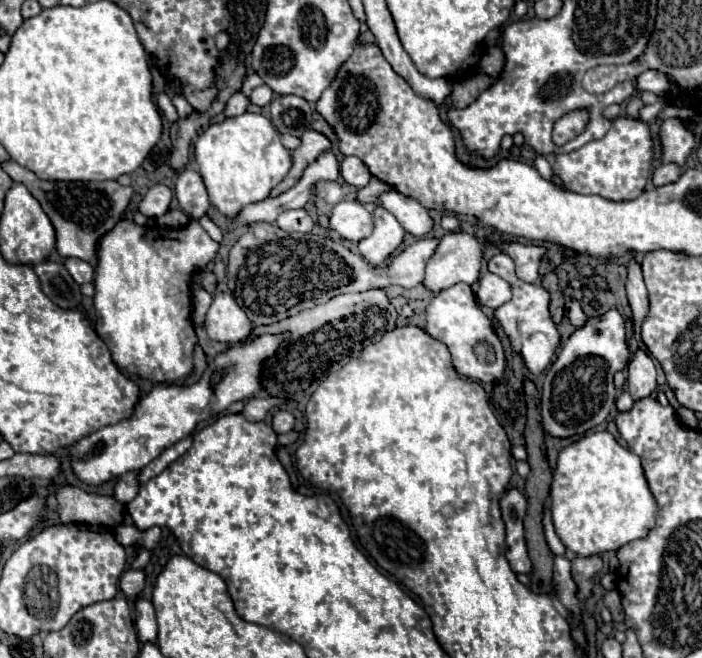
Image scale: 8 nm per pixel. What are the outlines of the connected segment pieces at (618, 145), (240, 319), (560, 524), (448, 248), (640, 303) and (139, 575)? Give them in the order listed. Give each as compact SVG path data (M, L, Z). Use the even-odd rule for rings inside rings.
M617 116L601 140L593 140L569 154L559 154L555 160L557 176L561 178L563 188L577 194L597 194L615 202L639 198L651 178L651 162L651 130L645 122L629 116Z
M217 292L205 316L205 330L211 340L237 344L251 334L251 322L231 292Z
M589 432L561 448L551 484L551 516L567 550L577 556L617 550L653 528L655 510L639 456L619 446L611 432Z
M461 230L445 234L433 254L433 260L427 264L425 286L429 290L445 290L457 282L477 282L487 246L489 240Z
M631 260L629 264L629 278L627 278L627 298L631 310L633 310L633 322L635 322L635 338L639 344L641 340L641 326L645 318L649 316L649 294L645 288L643 276L641 276L641 266Z
M127 570L123 572L119 586L129 600L135 600L143 590L143 580L145 580L145 574L141 570Z

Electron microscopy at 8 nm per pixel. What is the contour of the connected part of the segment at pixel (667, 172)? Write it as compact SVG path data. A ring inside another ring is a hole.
M673 162L671 164L663 164L653 172L653 184L655 186L663 186L663 184L679 180L679 176L681 176L681 168L677 164L673 164Z

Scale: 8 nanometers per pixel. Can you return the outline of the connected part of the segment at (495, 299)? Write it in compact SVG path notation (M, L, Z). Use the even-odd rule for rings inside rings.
M487 272L485 276L479 278L479 290L475 292L475 300L481 306L489 306L489 308L497 308L501 304L505 304L511 298L511 288L509 284L497 276Z

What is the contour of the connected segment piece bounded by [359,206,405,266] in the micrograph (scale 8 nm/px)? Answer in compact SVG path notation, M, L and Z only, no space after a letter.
M375 206L373 222L375 226L371 236L359 242L359 252L369 264L381 266L391 256L391 252L395 252L397 246L403 242L405 230L397 222L397 218L383 206Z

